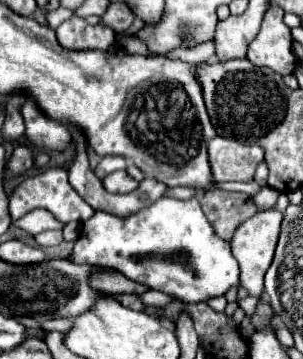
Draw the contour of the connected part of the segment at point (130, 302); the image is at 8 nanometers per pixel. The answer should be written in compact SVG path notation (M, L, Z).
M122 293L122 294L115 294L114 298L119 303L132 310L144 311L145 309L145 305L135 295Z

